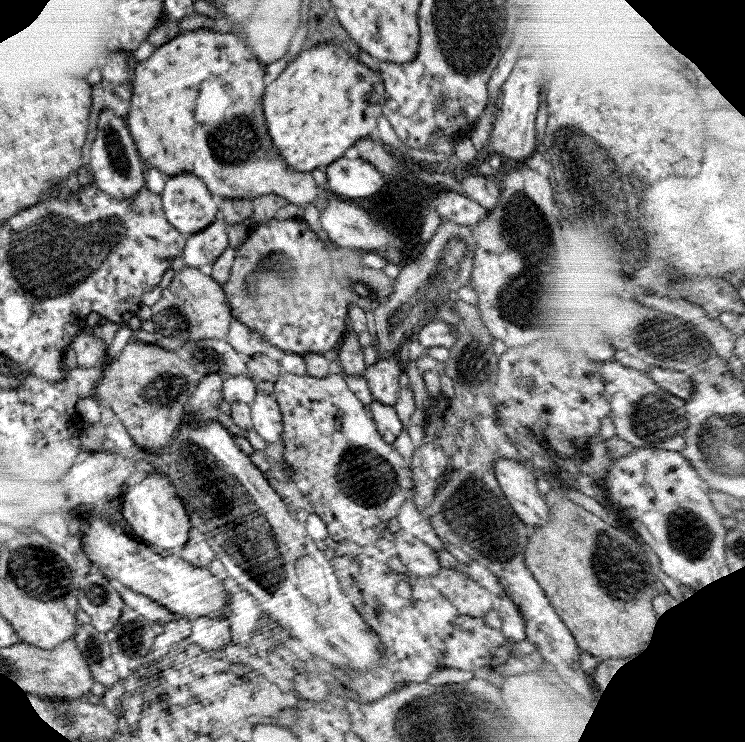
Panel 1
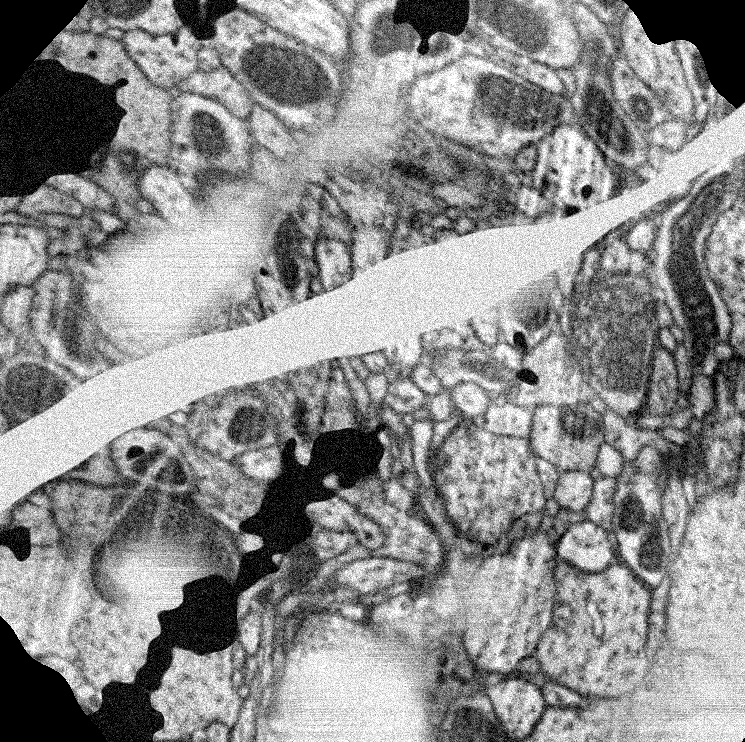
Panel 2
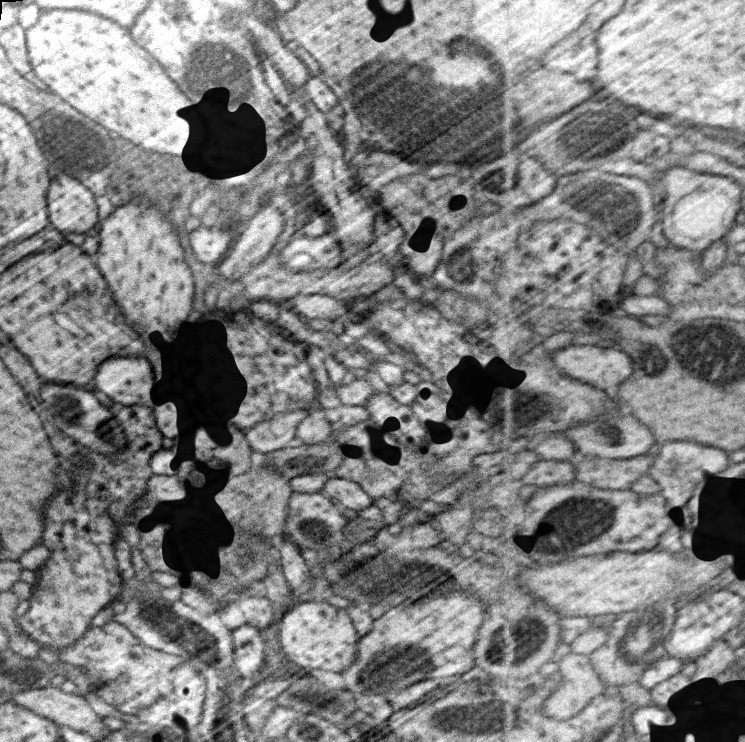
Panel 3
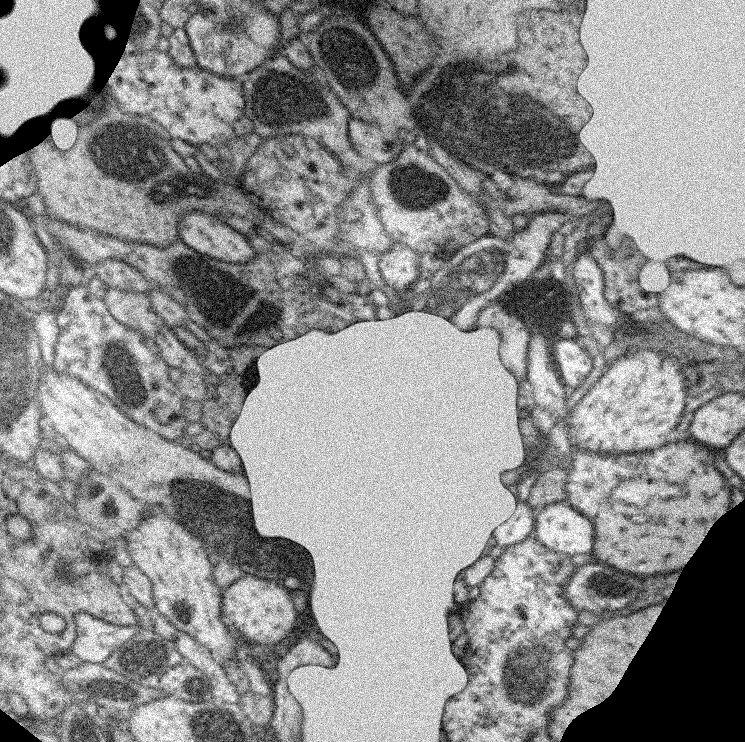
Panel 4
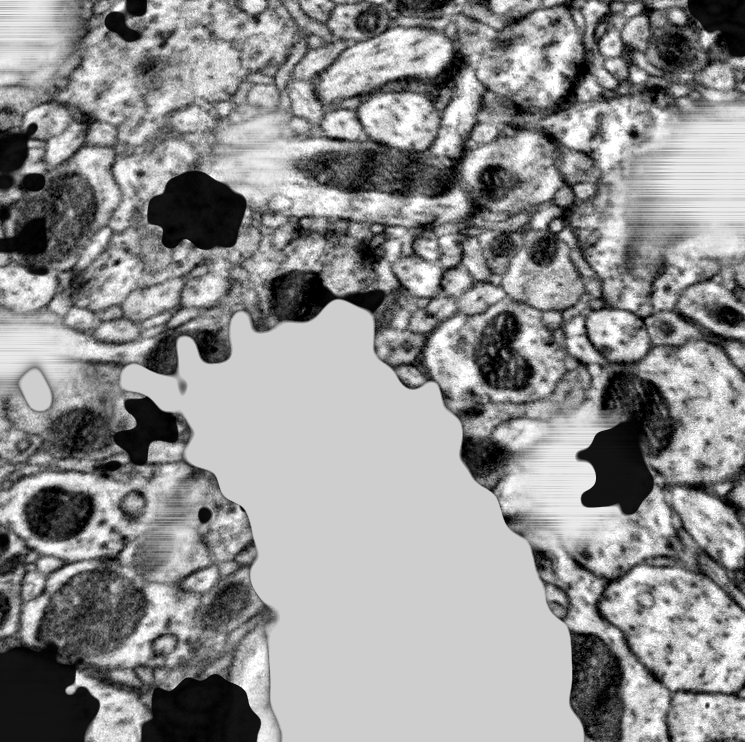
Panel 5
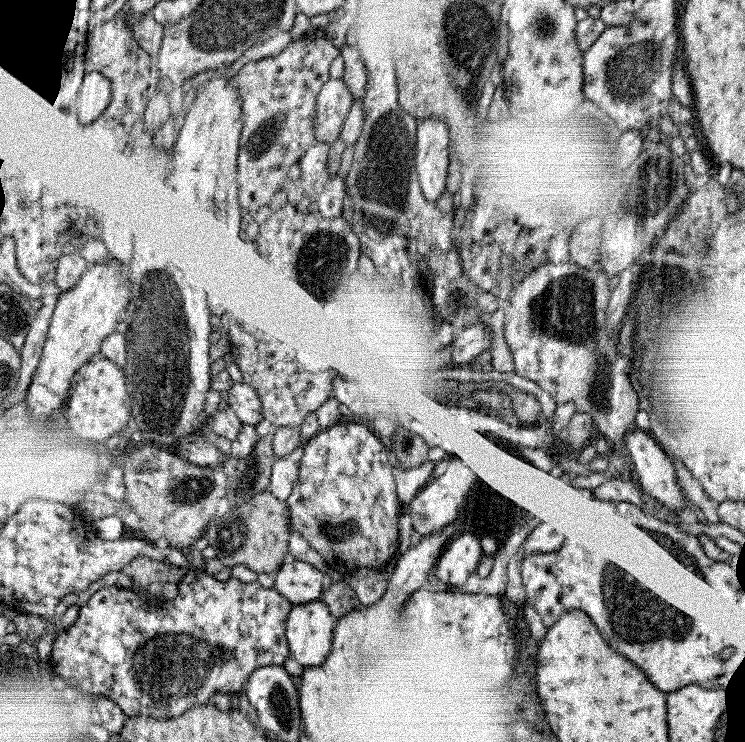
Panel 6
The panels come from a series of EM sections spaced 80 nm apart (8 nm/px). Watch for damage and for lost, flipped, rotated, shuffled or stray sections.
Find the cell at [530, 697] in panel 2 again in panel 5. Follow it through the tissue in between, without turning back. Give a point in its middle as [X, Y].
[715, 524]

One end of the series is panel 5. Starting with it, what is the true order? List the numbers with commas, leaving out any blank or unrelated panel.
5, 1, 6, 4, 3, 2

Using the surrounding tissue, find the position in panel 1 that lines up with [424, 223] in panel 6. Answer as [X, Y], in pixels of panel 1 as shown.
[483, 451]

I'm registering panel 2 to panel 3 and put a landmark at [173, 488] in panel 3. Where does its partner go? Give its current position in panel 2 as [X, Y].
[616, 434]

